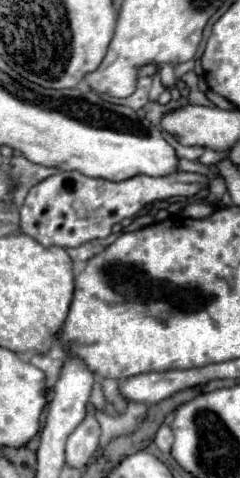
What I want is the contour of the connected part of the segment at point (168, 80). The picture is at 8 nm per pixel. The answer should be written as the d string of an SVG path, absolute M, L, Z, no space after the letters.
M170 64L162 65L159 75L160 75L162 84L166 88L173 87L177 82L177 78L175 76L174 69Z

